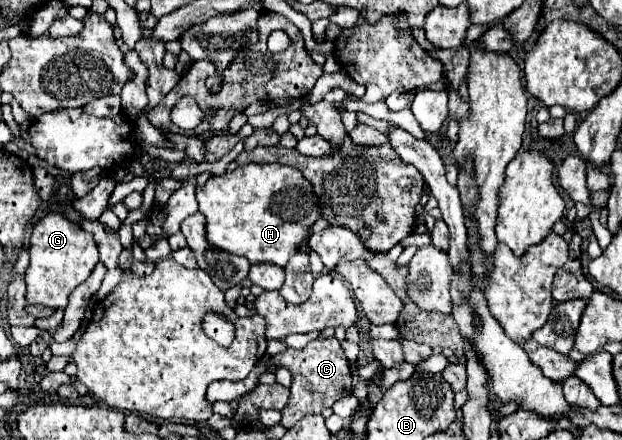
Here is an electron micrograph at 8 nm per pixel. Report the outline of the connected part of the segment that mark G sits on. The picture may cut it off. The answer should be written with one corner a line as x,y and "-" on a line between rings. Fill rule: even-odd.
63,213
45,215
31,233
29,243
31,263
25,273
27,283
27,303
45,305
51,309
63,309
67,305
69,293
89,277
99,261
99,245
95,237
83,231
79,225
69,221

